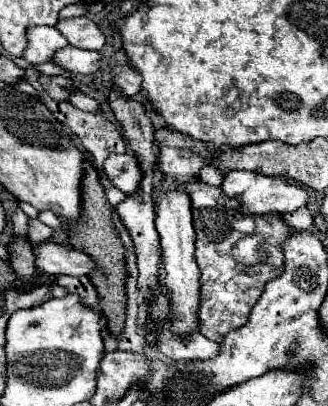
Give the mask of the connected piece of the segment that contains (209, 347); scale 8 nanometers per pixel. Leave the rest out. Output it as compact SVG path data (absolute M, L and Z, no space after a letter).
M164 329L164 333L160 335L160 341L158 341L158 351L162 351L166 357L174 359L174 361L194 361L194 359L200 359L200 361L206 361L206 359L214 359L220 355L222 347L220 343L214 343L210 339L206 339L204 335L192 335L190 339L178 339L174 341L170 331Z

